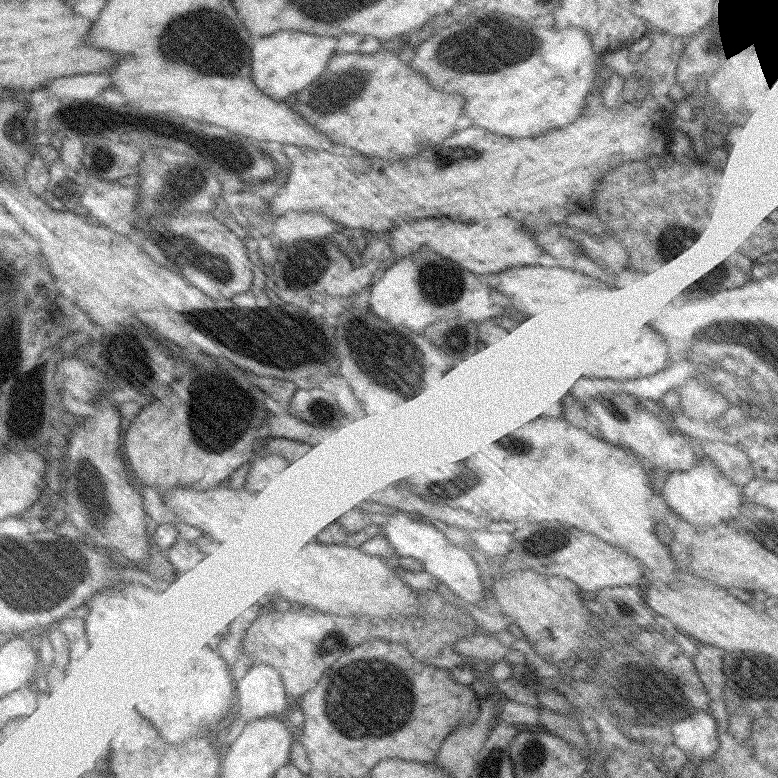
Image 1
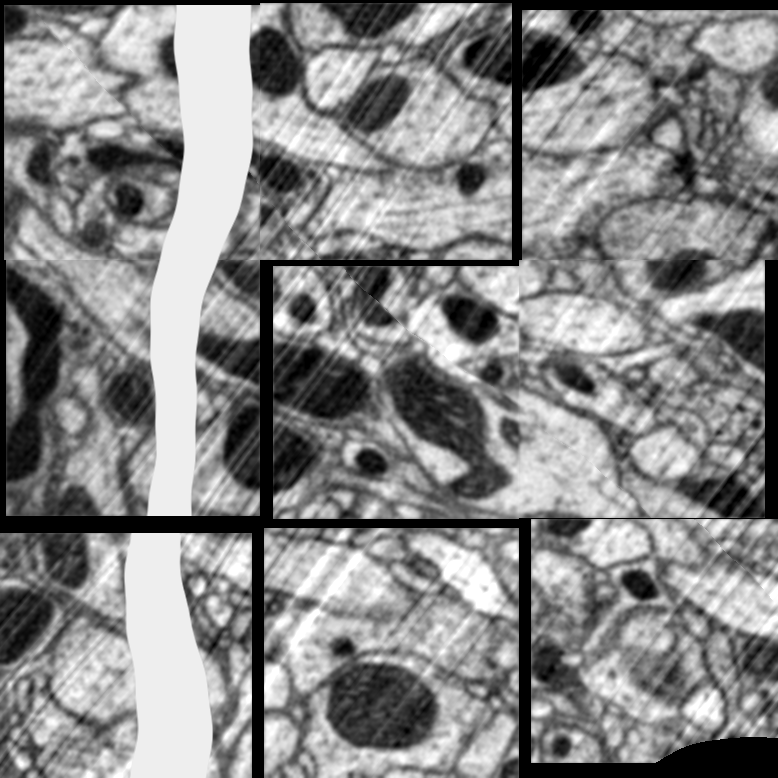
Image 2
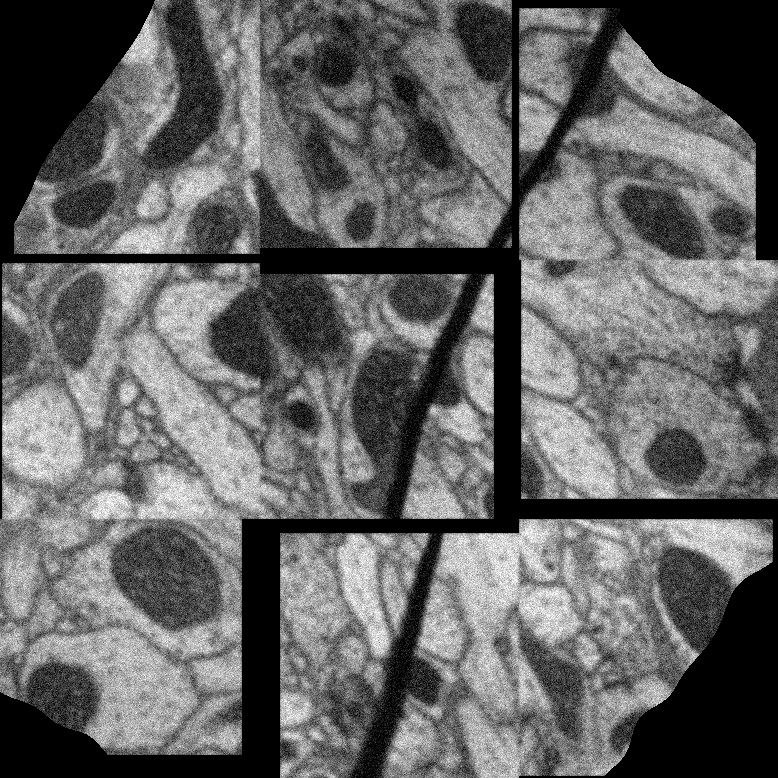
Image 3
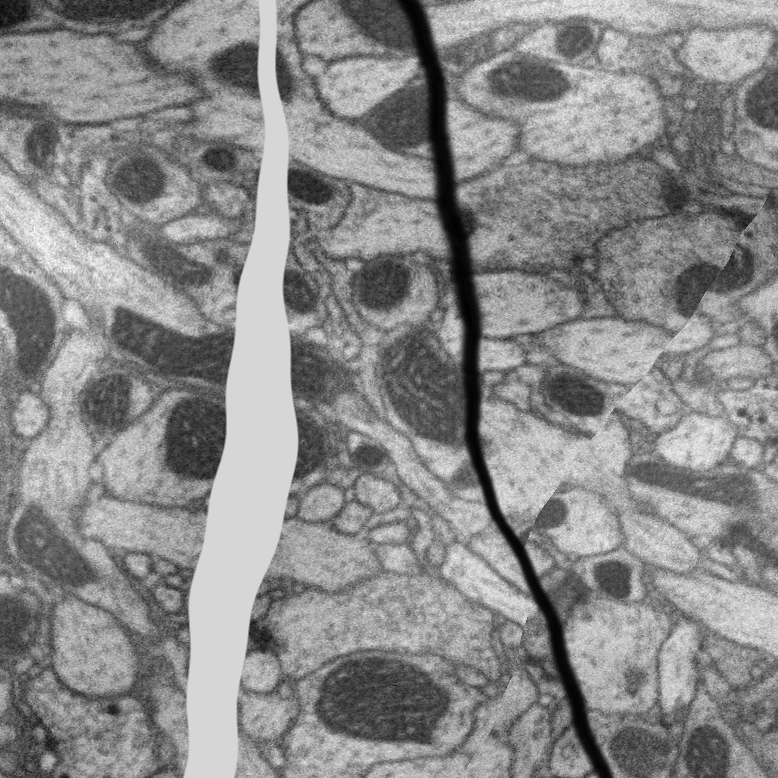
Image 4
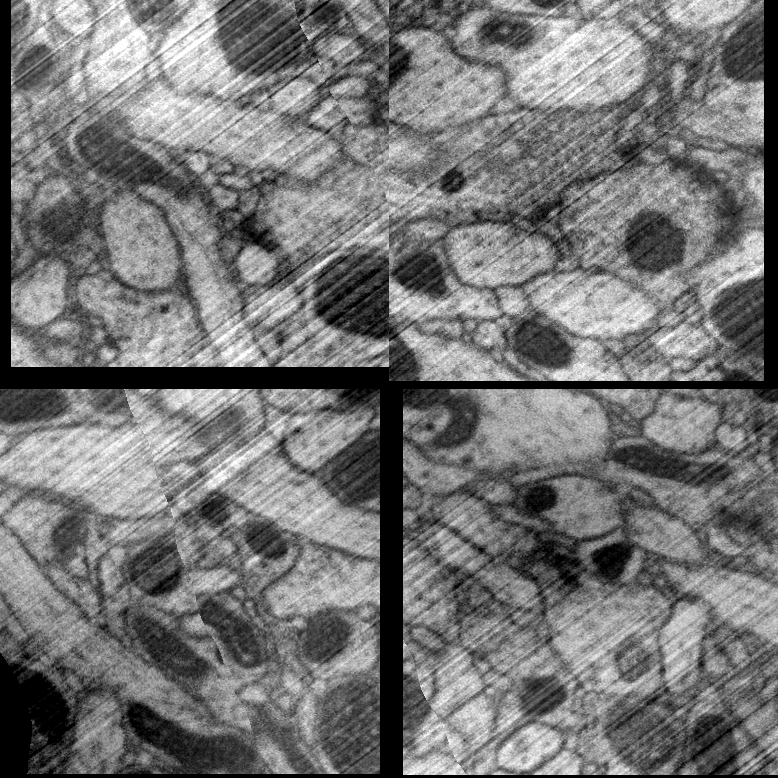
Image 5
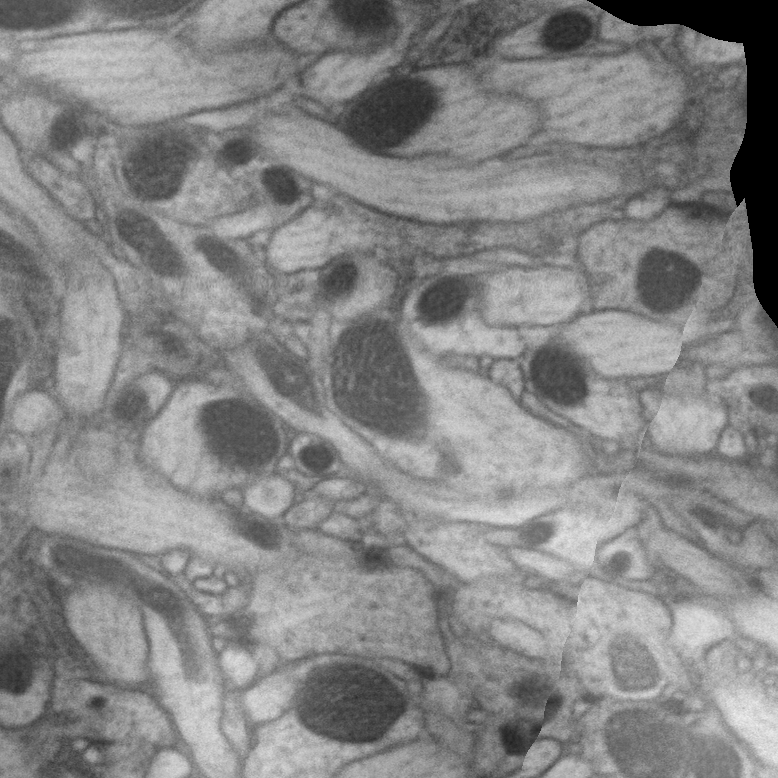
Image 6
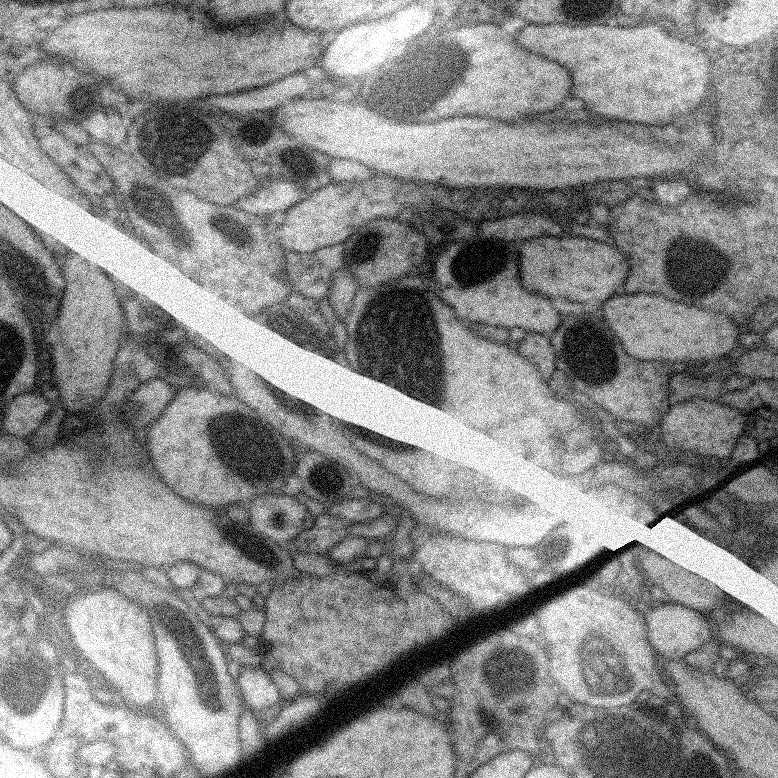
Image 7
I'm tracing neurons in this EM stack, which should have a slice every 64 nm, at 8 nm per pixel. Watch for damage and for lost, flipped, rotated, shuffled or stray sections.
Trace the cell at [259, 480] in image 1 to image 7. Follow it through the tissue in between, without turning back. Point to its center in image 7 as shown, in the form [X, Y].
[278, 517]

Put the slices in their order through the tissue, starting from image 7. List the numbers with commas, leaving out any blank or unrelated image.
7, 6, 5, 4, 3, 2, 1

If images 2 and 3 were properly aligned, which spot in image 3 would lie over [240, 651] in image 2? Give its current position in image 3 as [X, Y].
[115, 470]

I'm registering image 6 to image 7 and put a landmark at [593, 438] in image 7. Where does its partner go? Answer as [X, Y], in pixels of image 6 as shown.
[567, 453]

